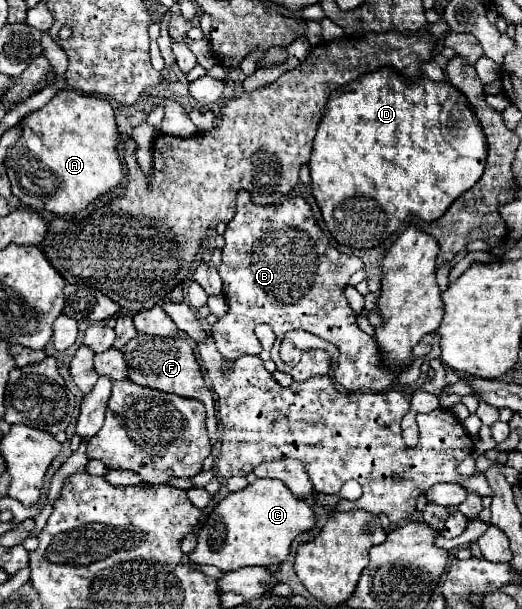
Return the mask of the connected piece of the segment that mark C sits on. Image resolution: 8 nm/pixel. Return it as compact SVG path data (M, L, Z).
M257 479L237 493L229 493L199 529L199 541L191 553L191 563L215 565L223 573L241 567L281 565L297 535L315 527L315 511L307 499L295 497L279 479Z

